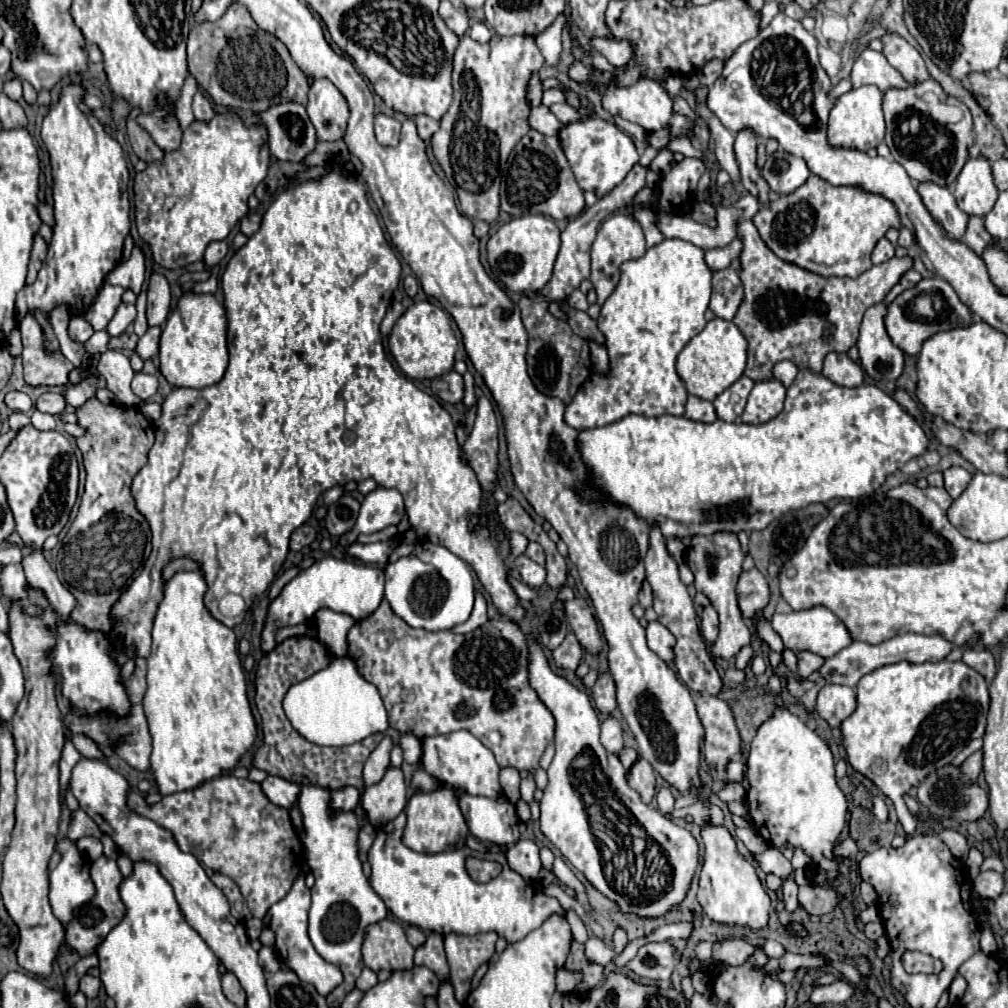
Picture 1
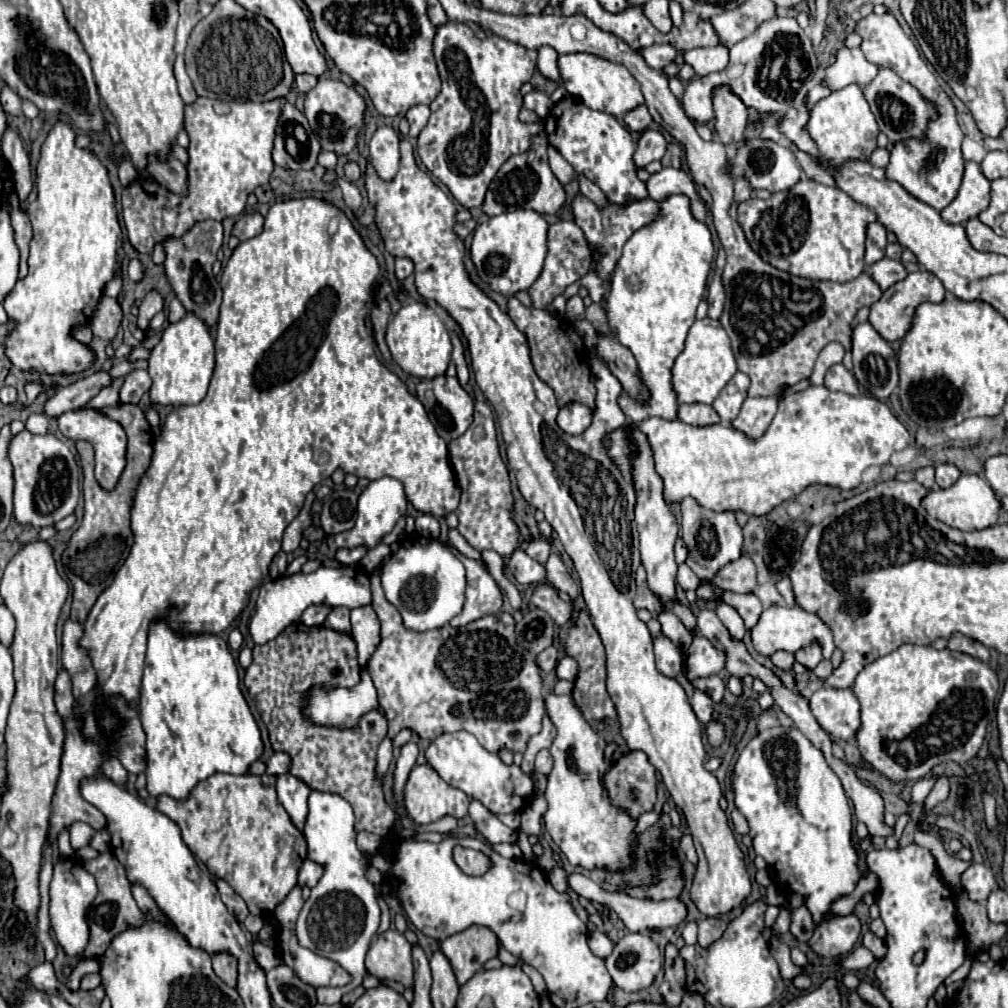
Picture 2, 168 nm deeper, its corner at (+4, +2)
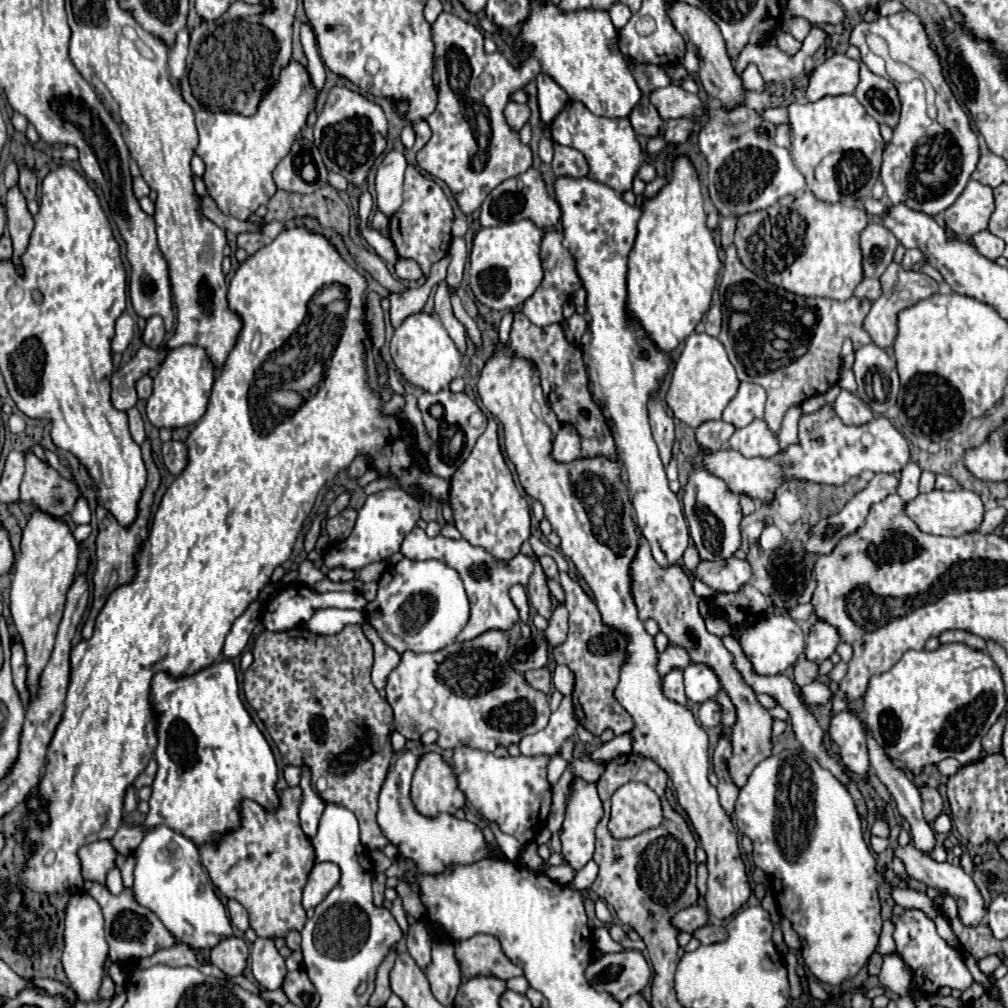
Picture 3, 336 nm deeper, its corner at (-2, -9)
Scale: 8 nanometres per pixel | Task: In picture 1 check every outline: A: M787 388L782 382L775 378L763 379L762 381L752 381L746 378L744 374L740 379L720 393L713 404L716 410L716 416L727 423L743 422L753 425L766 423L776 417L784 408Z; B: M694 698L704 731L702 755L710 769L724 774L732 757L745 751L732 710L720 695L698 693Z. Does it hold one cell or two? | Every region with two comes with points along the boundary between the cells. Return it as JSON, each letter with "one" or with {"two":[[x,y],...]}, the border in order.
{"A":{"two":[[755,382],[746,397],[740,420]]},"B":"one"}

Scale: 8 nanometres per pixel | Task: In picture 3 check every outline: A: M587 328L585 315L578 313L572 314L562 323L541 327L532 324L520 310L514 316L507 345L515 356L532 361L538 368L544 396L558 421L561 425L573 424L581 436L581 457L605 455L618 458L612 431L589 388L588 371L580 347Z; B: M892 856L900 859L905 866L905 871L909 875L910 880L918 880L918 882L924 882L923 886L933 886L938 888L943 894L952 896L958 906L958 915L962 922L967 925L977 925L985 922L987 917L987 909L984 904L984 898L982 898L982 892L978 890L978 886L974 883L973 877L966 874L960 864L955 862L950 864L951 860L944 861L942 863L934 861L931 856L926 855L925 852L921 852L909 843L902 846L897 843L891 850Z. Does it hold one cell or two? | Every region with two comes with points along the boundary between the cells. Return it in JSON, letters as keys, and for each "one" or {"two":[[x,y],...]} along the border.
{"A":{"two":[[561,323],[565,337],[573,344],[579,346]]},"B":"one"}

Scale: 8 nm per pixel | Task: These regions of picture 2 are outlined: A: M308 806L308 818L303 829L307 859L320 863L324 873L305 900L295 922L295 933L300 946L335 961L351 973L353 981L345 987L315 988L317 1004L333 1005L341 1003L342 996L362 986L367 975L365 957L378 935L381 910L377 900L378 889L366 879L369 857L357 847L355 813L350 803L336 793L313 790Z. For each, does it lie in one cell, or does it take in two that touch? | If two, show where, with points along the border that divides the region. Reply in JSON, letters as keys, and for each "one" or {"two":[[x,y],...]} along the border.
{"A":"one"}

